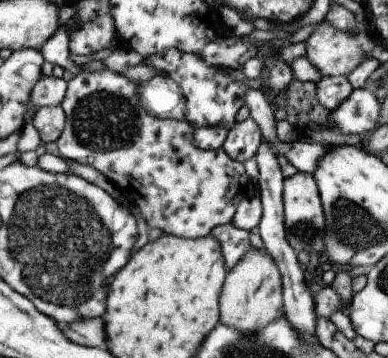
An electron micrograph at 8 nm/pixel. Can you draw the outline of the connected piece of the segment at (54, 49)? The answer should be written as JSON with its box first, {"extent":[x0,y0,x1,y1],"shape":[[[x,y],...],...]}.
{"extent":[38,26,82,75],"shape":[[[66,26],[56,28],[56,31],[42,43],[38,50],[42,54],[43,60],[48,62],[50,66],[59,65],[63,70],[76,75],[82,70],[80,70],[80,66],[68,59],[68,34]]]}

